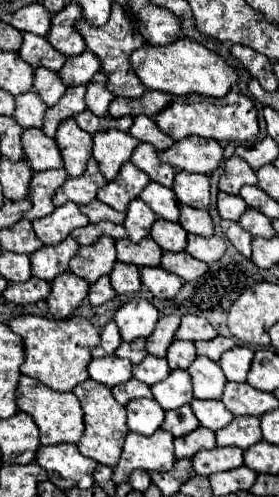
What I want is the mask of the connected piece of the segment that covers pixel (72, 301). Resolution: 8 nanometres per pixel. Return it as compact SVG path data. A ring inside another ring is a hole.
M64 272L52 280L52 292L46 298L48 312L54 318L68 318L80 306L80 302L88 296L88 282L74 276L72 272Z

